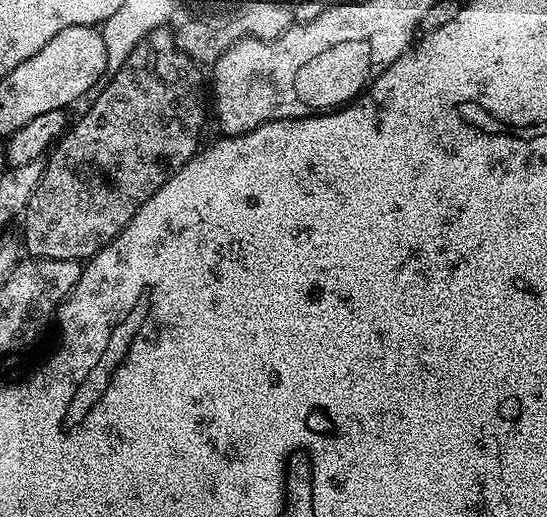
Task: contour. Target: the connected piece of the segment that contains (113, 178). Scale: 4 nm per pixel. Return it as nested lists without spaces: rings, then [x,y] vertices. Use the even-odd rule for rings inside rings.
[[[162,27],[153,30],[139,45],[133,50],[131,56],[117,72],[106,81],[107,88],[98,89],[99,97],[87,108],[87,113],[79,121],[72,123],[67,131],[59,137],[57,143],[50,149],[46,157],[43,173],[37,182],[37,190],[33,190],[33,198],[29,198],[27,208],[21,217],[23,223],[23,236],[21,235],[21,244],[28,257],[37,260],[78,260],[86,262],[91,257],[98,254],[137,214],[137,210],[142,204],[150,198],[153,193],[160,188],[165,181],[172,176],[176,170],[185,162],[189,162],[195,157],[196,152],[201,147],[199,141],[199,131],[203,128],[207,116],[209,120],[209,100],[203,97],[203,76],[198,72],[196,61],[189,59],[175,45],[175,34],[170,27]]]

